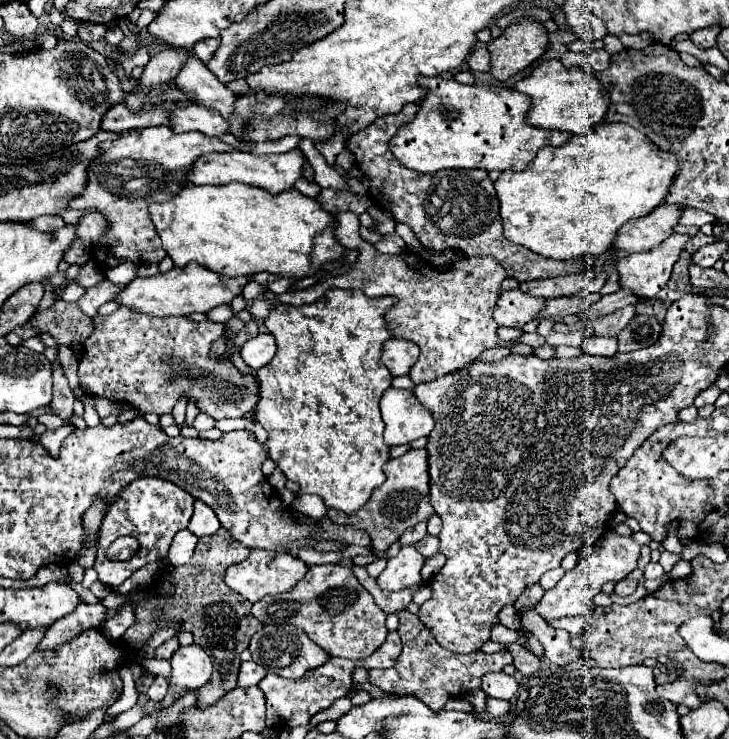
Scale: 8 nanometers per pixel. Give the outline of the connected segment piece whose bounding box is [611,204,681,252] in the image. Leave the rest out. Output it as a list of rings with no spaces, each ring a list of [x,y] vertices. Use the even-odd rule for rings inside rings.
[[[661,204],[651,214],[631,220],[619,228],[615,242],[611,248],[623,252],[647,252],[659,246],[665,238],[671,236],[673,226],[679,220],[681,206]]]

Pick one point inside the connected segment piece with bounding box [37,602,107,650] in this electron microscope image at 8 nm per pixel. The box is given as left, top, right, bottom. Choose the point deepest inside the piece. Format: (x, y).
(85, 616)

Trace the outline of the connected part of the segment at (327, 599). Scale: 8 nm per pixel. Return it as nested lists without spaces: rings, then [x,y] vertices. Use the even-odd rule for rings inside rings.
[[[341,564],[311,566],[293,590],[255,602],[251,612],[261,624],[291,624],[303,628],[303,632],[307,632],[307,636],[329,656],[361,660],[373,654],[387,638],[387,614],[359,584],[353,570]]]

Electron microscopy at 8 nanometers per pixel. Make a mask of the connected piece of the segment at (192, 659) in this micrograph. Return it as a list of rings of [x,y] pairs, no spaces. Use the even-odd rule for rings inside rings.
[[[193,644],[179,648],[171,658],[171,678],[169,686],[171,692],[193,692],[205,686],[205,682],[211,678],[211,658],[207,652]]]

